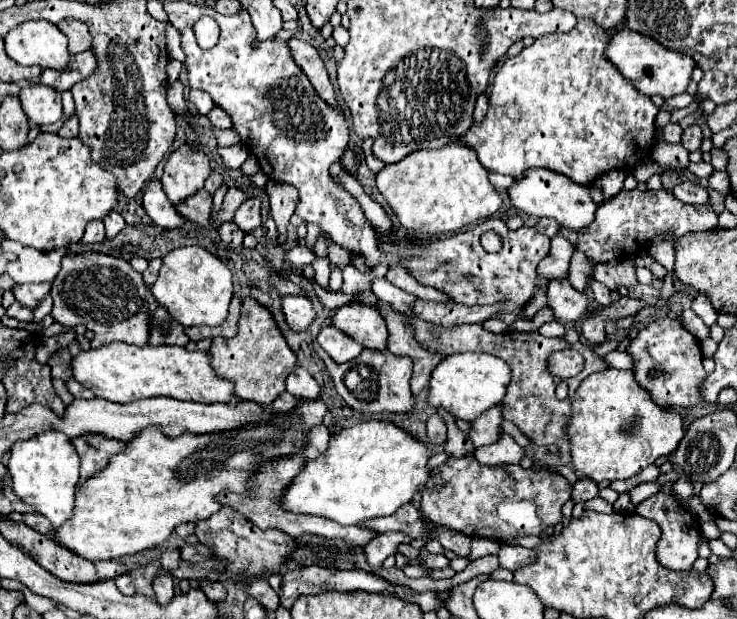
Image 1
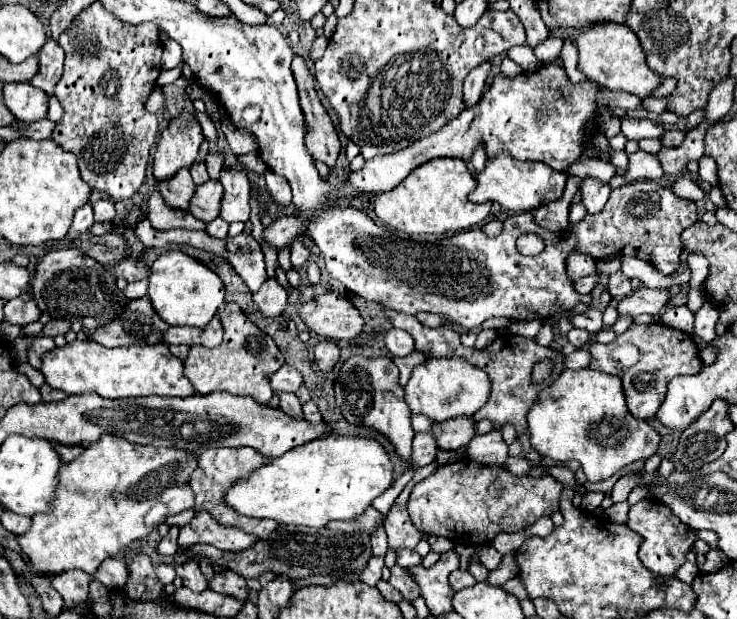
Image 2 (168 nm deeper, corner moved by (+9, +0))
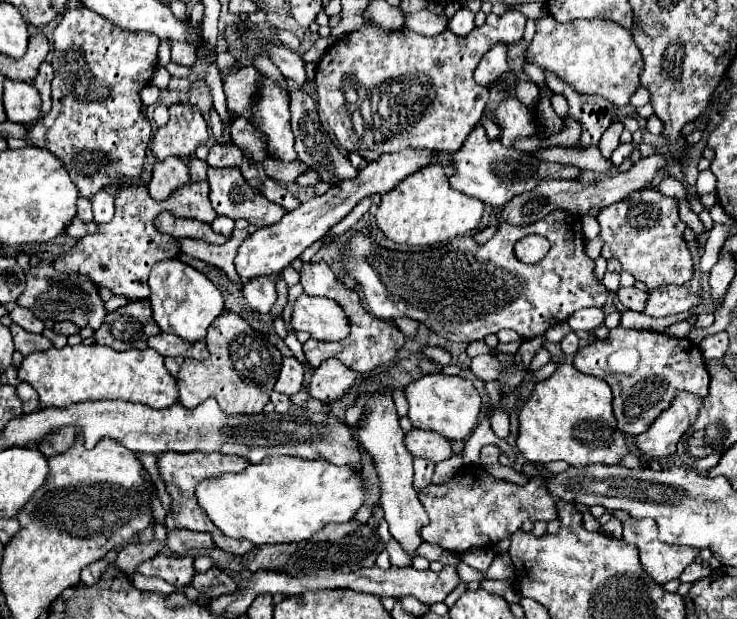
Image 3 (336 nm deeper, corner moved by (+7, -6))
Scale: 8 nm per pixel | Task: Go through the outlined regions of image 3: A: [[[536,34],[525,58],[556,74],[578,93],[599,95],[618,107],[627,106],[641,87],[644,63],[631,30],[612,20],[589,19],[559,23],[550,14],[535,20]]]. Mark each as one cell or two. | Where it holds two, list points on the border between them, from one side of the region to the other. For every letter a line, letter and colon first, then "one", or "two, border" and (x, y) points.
A: one

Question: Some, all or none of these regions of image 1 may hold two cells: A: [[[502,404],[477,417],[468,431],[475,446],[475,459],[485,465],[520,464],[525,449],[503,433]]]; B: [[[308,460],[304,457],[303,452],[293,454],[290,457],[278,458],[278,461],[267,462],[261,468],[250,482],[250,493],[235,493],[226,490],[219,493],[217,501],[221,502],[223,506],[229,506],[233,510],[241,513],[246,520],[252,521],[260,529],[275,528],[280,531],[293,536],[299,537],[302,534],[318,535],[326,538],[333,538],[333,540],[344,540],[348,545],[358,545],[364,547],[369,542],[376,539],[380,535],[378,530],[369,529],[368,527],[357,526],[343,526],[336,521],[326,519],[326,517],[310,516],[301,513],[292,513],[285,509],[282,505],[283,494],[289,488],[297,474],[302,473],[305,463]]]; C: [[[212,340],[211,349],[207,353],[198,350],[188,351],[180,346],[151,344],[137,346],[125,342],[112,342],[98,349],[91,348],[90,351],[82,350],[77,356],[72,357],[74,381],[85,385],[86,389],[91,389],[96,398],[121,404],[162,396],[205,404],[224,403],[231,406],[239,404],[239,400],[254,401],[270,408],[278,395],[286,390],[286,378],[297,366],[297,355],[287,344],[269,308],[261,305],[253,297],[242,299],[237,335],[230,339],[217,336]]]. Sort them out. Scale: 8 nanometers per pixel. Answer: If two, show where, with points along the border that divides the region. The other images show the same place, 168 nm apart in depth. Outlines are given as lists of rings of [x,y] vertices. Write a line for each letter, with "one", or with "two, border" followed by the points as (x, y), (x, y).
A: two, border (504, 434), (495, 442), (476, 448)
B: one
C: two, border (208, 351), (211, 366), (221, 376), (228, 378), (232, 382), (235, 394), (240, 399)

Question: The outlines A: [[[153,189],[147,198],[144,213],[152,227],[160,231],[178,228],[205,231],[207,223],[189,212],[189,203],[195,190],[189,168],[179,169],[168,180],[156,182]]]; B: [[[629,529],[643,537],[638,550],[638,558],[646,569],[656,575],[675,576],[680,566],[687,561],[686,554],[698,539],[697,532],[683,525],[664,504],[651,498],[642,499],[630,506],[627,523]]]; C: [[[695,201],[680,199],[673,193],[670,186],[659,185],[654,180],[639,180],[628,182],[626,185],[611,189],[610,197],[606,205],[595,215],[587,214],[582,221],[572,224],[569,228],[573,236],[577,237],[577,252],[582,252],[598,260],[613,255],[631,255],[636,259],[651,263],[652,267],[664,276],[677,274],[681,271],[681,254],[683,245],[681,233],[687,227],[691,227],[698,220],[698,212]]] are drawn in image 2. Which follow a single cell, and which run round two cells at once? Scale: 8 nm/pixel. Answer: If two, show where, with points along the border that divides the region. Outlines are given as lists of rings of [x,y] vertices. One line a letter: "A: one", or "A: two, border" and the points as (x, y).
A: two, border (154, 190), (169, 206), (188, 210)
B: one
C: one

